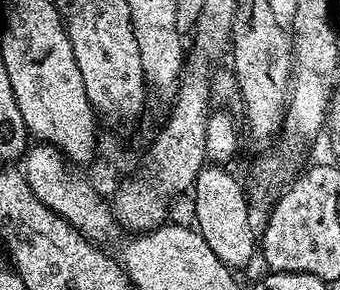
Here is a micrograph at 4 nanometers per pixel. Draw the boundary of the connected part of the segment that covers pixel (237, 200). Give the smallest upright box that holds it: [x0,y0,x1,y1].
[194,165,258,269]

